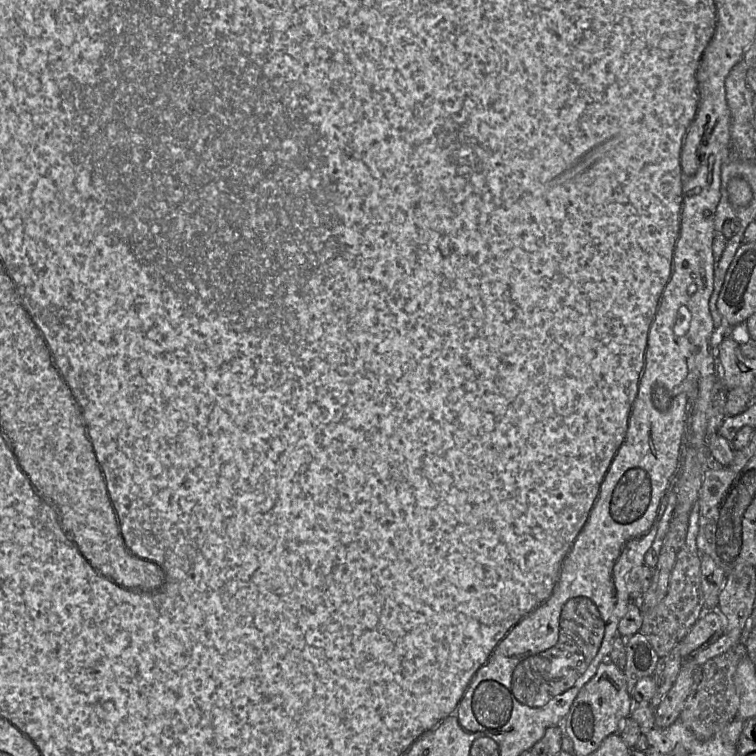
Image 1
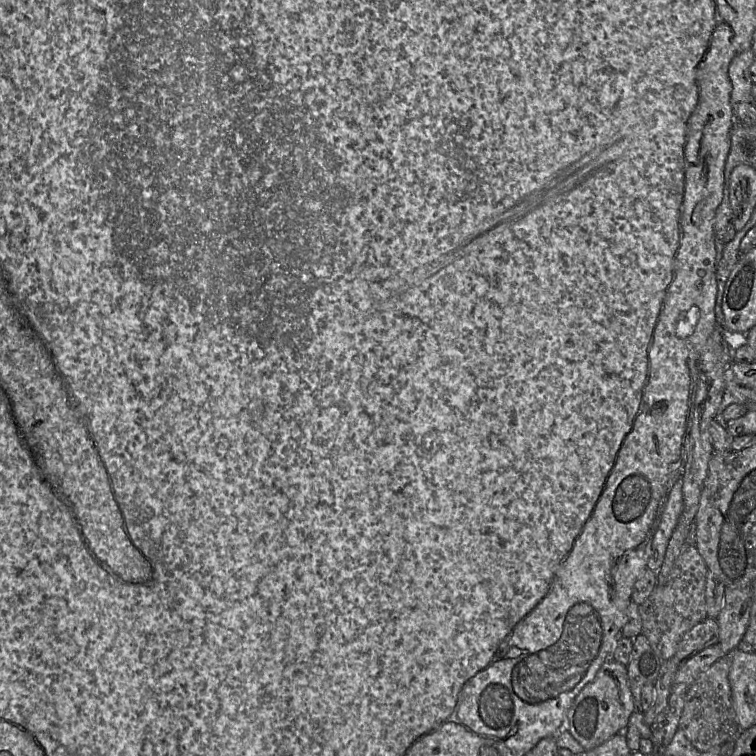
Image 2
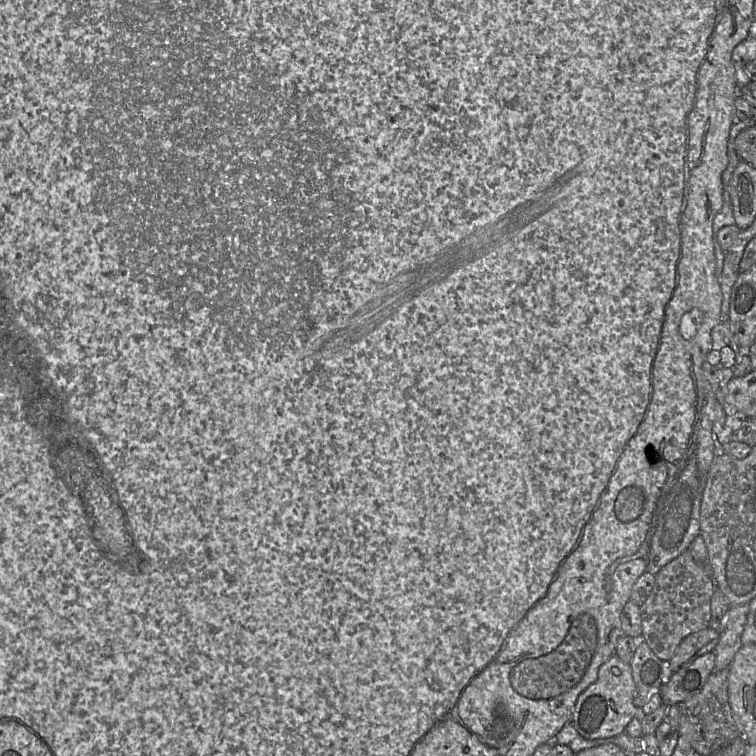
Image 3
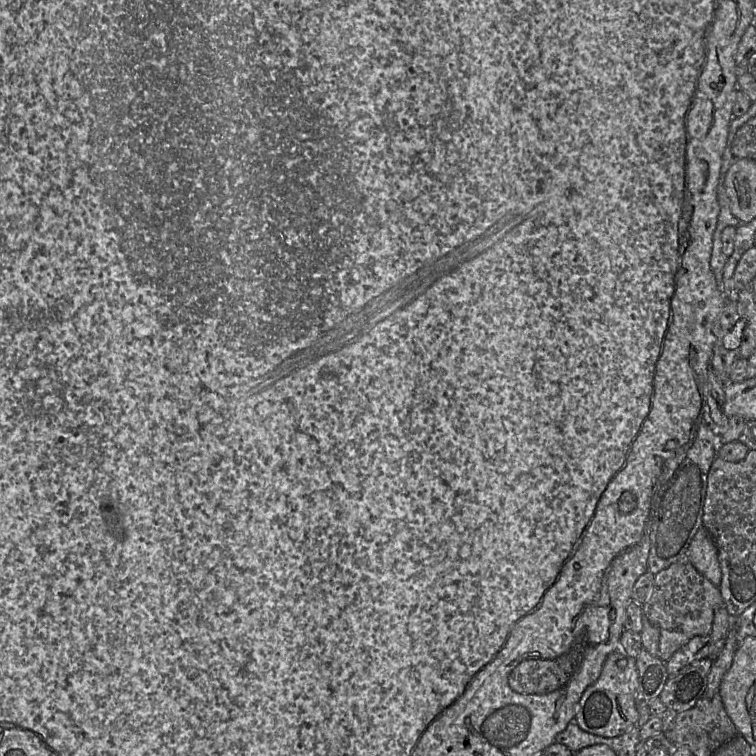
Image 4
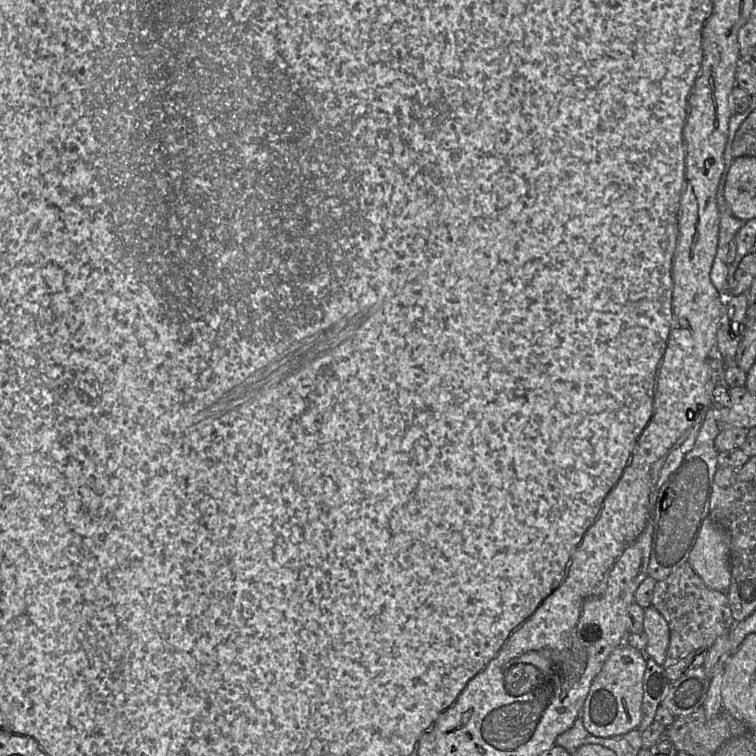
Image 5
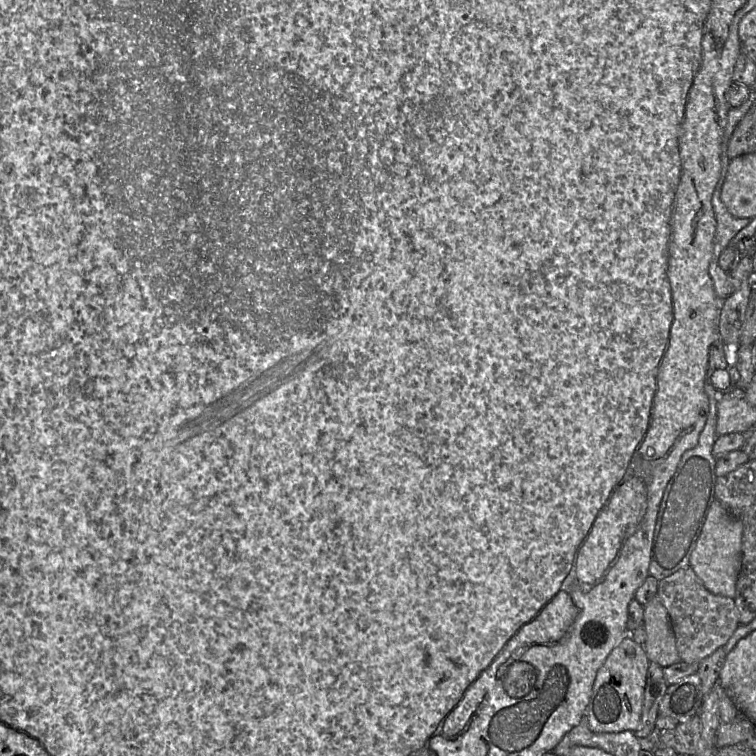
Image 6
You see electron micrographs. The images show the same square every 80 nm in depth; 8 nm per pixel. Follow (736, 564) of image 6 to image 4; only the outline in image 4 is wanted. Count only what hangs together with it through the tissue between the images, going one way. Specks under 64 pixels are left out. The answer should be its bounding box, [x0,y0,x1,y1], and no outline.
[686,524,722,587]

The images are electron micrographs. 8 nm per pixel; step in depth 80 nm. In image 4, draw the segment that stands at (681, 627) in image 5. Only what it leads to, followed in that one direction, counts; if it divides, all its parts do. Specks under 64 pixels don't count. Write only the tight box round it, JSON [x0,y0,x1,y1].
[642,555,725,662]

